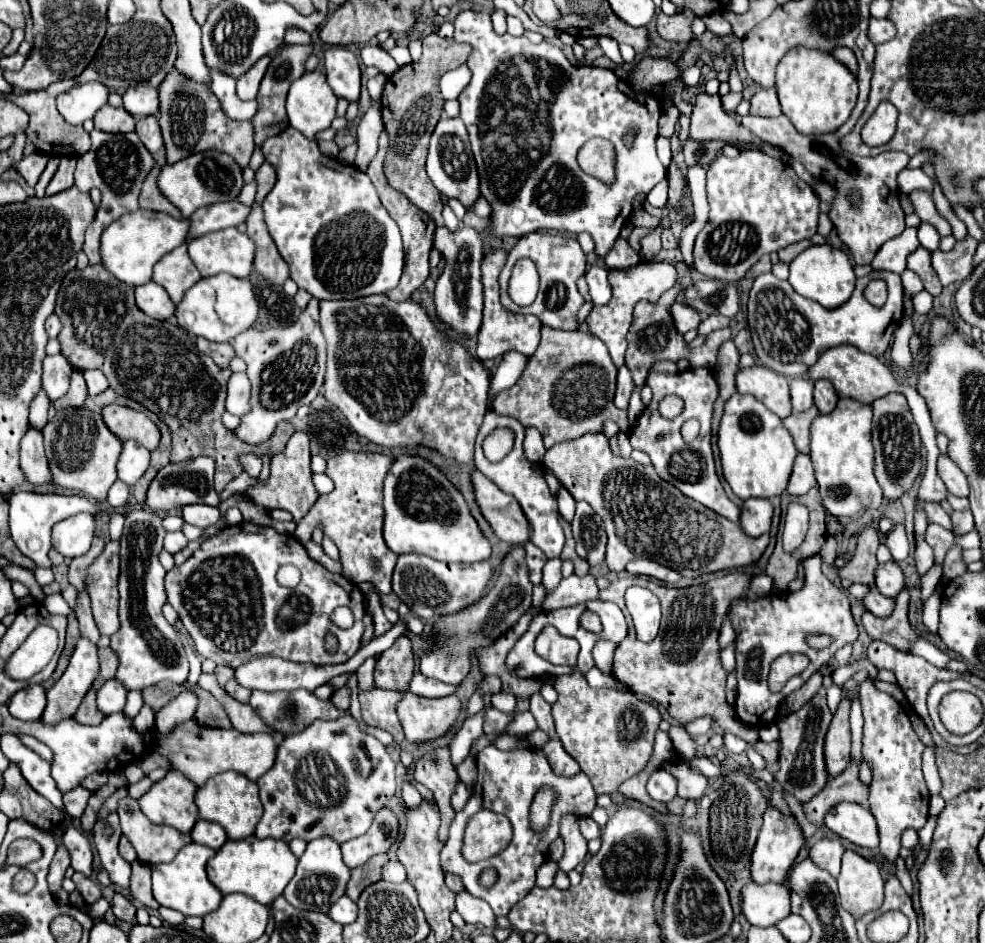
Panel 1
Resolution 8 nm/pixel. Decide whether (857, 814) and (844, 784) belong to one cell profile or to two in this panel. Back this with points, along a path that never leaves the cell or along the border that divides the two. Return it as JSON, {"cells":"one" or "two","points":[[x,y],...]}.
{"cells":"two","points":[[823,828],[823,819],[825,818],[825,815],[829,813],[829,811],[833,809],[835,805],[838,805],[843,801],[867,805]]}

